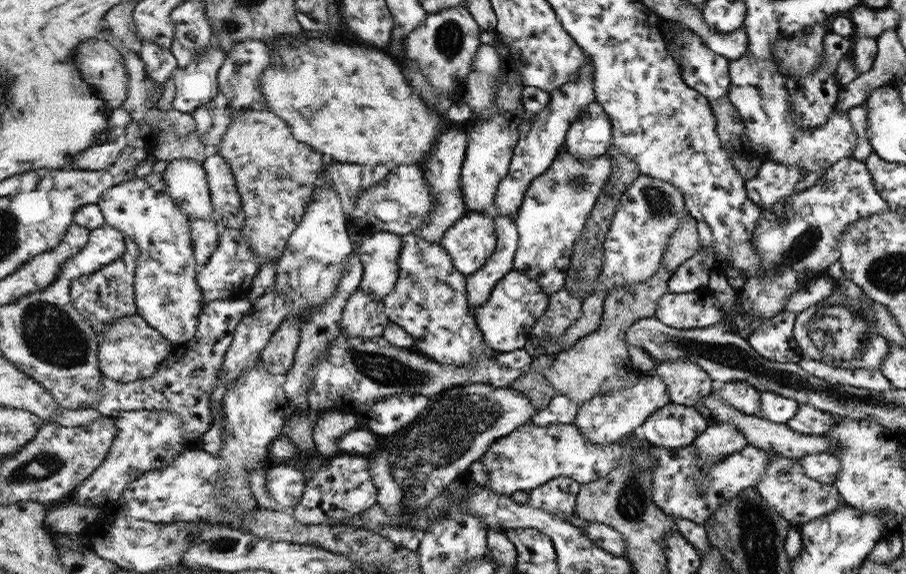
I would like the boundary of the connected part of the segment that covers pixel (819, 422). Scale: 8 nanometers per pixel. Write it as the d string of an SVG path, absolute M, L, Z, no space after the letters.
M810 405L799 406L796 414L786 422L799 433L817 437L826 435L835 424L837 420L833 415Z

